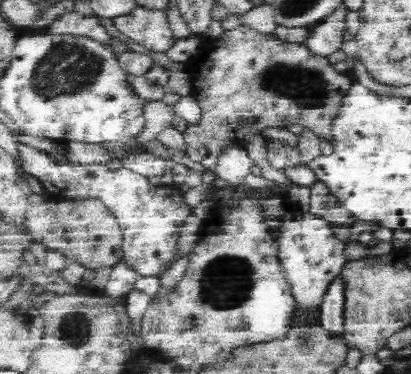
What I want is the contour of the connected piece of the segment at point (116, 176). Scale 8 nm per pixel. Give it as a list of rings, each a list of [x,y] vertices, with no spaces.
[[[19,141],[16,143],[22,168],[40,180],[48,200],[84,201],[97,198],[104,202],[116,217],[123,233],[123,261],[139,276],[160,277],[170,269],[177,254],[180,227],[191,212],[191,209],[181,203],[183,192],[177,186],[164,181],[151,187],[147,178],[126,167],[109,170],[104,164],[72,166],[66,162],[58,162],[32,146]]]

